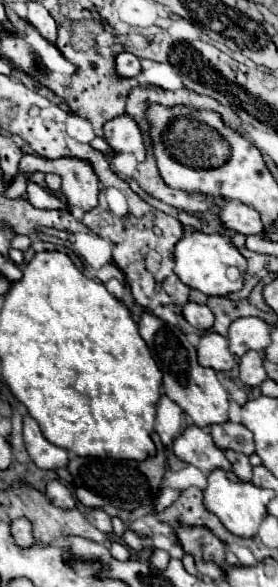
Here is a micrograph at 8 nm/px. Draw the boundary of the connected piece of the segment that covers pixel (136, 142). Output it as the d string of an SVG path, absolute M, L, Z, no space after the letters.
M128 115L108 121L104 125L104 139L116 153L132 153L136 157L136 161L142 161L146 157L142 133Z

